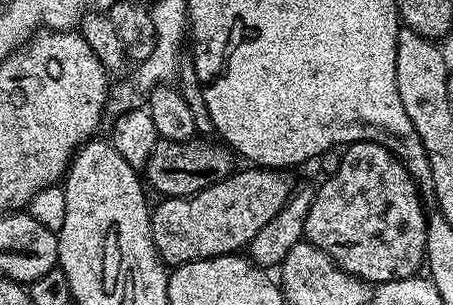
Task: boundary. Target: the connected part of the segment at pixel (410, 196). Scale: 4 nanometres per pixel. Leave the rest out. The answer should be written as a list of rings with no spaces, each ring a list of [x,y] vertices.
[[[351,143],[343,154],[333,176],[321,188],[316,188],[311,211],[307,213],[304,238],[327,252],[349,275],[365,280],[366,284],[414,278],[426,262],[427,211],[421,208],[421,193],[408,167],[378,143]]]

